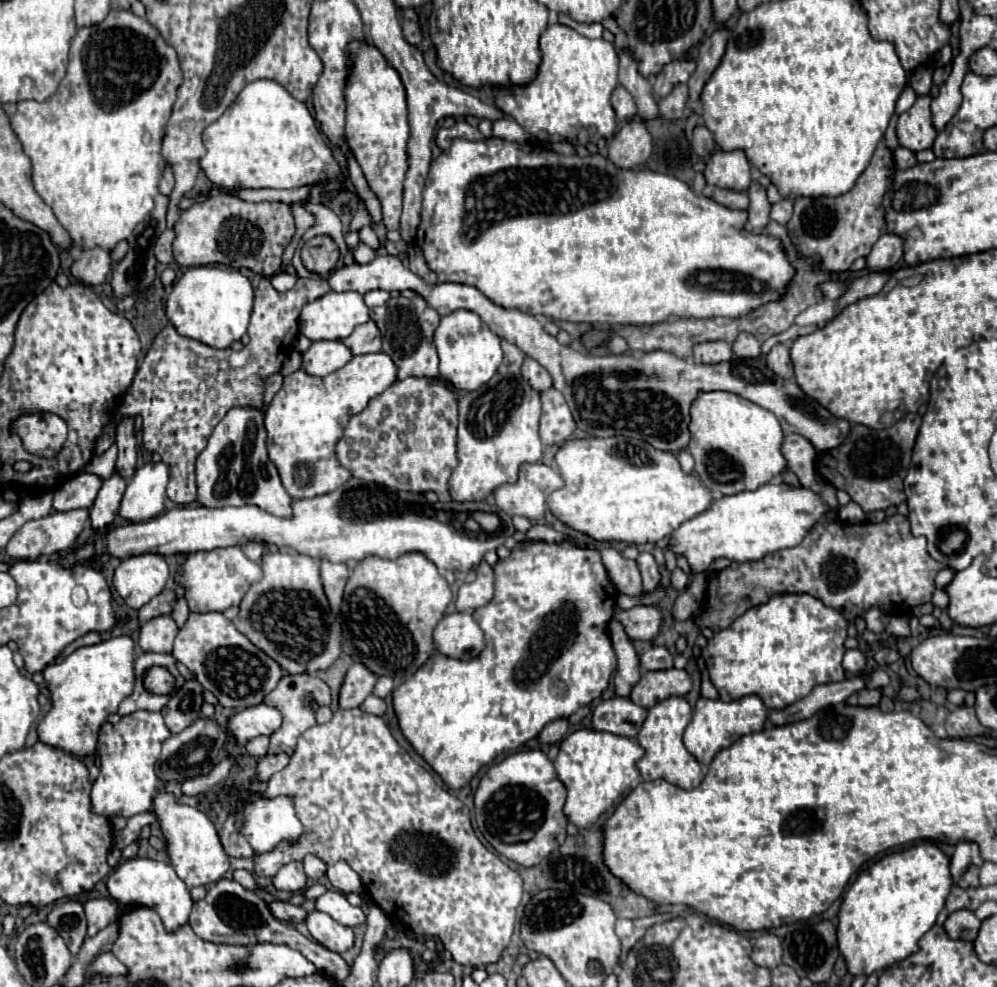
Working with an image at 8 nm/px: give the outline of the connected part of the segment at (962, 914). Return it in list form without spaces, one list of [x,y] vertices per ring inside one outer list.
[[[958,910],[952,912],[946,922],[944,922],[944,930],[952,940],[966,940],[972,942],[980,930],[980,920],[974,916],[974,912],[970,910]]]

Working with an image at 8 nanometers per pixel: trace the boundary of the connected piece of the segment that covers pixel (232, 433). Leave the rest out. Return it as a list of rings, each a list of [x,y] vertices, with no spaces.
[[[234,408],[214,428],[206,448],[196,458],[196,488],[198,502],[206,508],[256,504],[274,516],[292,516],[292,498],[284,490],[278,470],[266,452],[266,430],[260,410]]]

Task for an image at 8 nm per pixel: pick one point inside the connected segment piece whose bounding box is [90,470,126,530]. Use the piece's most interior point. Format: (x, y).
(102, 513)

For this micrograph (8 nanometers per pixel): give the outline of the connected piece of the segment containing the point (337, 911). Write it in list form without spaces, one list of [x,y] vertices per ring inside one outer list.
[[[326,890],[318,900],[316,900],[316,910],[326,912],[332,916],[336,922],[342,926],[358,926],[366,922],[366,916],[360,908],[352,906],[346,896],[338,890]]]

